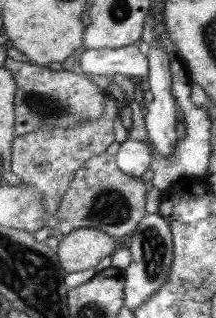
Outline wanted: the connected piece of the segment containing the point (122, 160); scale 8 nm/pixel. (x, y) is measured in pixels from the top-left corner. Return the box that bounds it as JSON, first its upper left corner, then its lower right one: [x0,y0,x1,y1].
[115,138,153,178]

